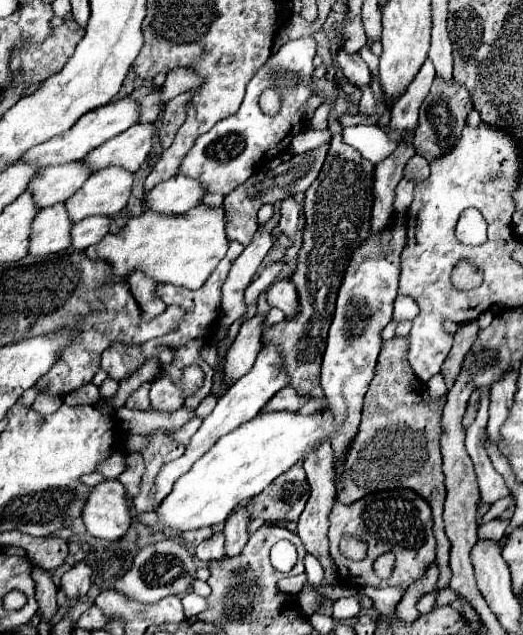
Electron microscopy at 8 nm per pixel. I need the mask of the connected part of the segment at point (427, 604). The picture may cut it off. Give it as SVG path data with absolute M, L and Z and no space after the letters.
M428 592L416 602L416 608L420 614L428 614L434 608L434 604L436 604L436 592Z

